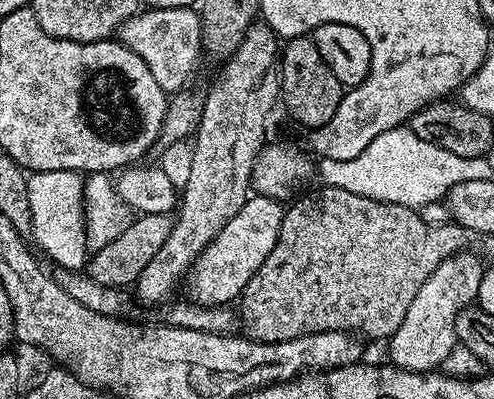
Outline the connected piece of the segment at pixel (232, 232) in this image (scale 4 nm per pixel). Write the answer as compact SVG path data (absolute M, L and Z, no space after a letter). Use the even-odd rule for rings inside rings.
M255 193L246 199L244 208L224 224L224 228L204 248L188 275L189 297L202 306L224 306L233 303L252 276L268 260L268 252L280 236L280 224L286 211L283 203ZM234 298L234 301L232 301Z

